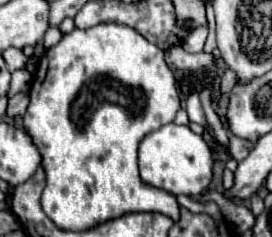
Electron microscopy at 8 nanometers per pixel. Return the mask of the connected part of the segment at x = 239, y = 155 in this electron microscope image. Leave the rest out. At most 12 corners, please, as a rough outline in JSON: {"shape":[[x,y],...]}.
{"shape":[[229,137],[227,153],[241,161],[253,149],[251,141]]}

